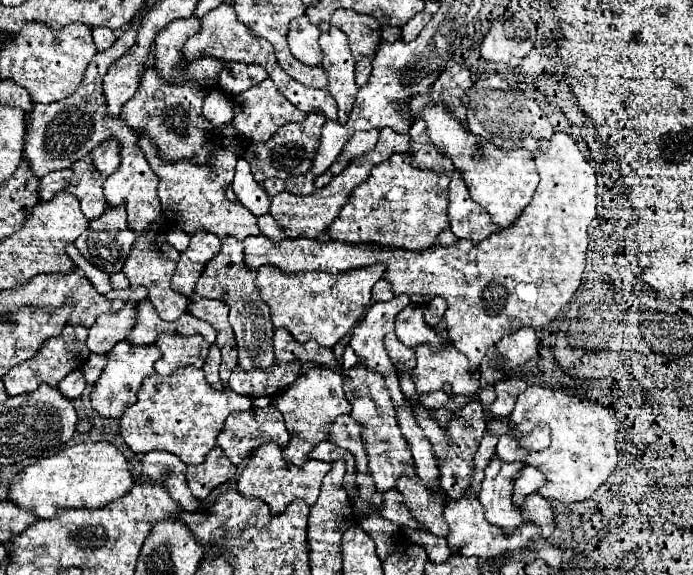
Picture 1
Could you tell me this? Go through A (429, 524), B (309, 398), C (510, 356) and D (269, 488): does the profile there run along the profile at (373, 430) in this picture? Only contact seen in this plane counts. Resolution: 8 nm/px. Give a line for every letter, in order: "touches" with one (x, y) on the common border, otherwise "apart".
A: touches (401, 477)
B: touches (344, 394)
C: apart
D: apart

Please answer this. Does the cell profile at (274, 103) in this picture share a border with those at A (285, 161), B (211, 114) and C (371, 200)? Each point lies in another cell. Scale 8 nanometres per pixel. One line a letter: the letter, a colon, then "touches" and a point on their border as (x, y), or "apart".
A: touches (277, 129)
B: touches (233, 109)
C: apart

